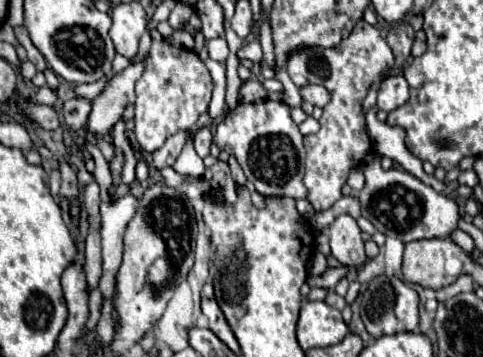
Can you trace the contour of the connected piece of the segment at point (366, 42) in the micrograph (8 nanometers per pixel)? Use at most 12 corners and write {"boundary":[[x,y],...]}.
{"boundary":[[376,27],[288,55],[296,85],[332,99],[304,137],[308,201],[336,203],[372,151],[362,99],[394,69]]}

